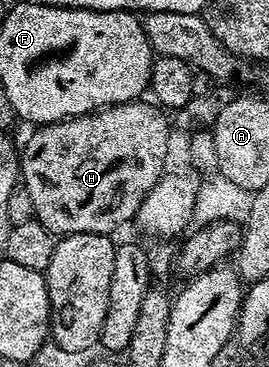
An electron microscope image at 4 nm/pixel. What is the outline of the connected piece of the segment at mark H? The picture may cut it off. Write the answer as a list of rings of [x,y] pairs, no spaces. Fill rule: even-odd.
[[[137,99],[33,128],[33,133],[29,135],[24,149],[22,145],[18,156],[22,184],[30,195],[35,220],[41,221],[53,235],[108,235],[113,232],[111,229],[127,221],[129,224],[135,218],[142,199],[166,172],[164,164],[168,161],[168,144],[172,141],[172,129],[168,126],[167,116],[169,114],[151,100]]]

